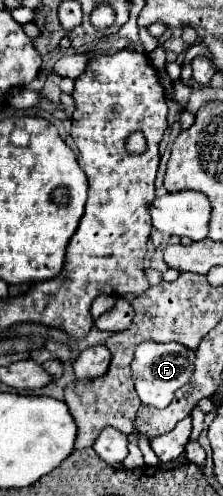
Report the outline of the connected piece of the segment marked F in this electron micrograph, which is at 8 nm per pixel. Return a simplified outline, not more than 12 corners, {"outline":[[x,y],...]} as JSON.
{"outline":[[144,341],[132,379],[144,405],[164,409],[194,371],[194,351]]}

